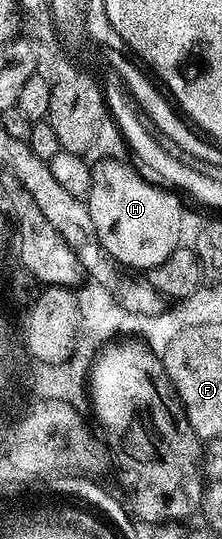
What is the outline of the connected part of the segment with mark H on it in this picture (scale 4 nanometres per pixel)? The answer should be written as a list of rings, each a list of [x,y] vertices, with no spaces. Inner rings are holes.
[[[105,161],[101,166],[93,169],[93,182],[87,204],[91,211],[91,223],[95,223],[95,231],[99,235],[101,245],[110,257],[126,270],[148,271],[163,263],[182,244],[180,199],[182,200],[176,192],[153,185],[141,177],[132,164],[124,165],[121,161]]]

